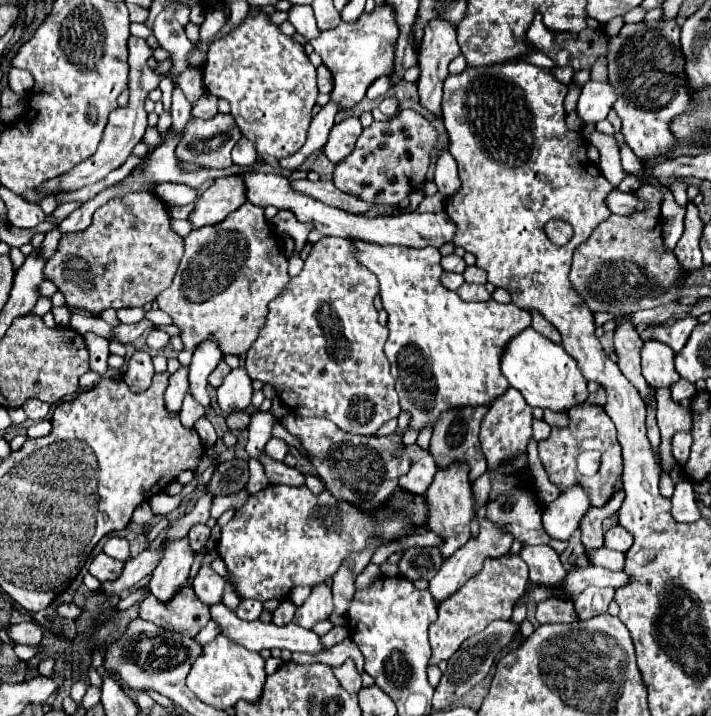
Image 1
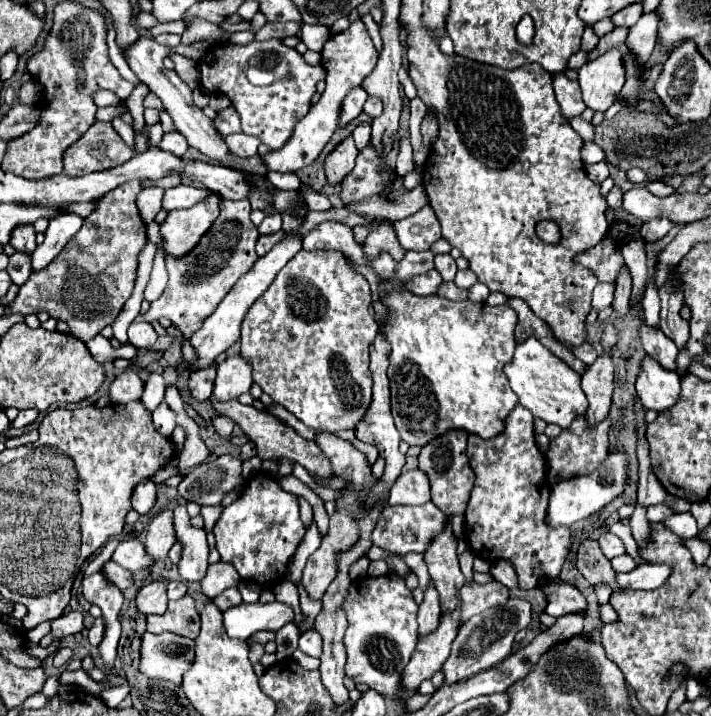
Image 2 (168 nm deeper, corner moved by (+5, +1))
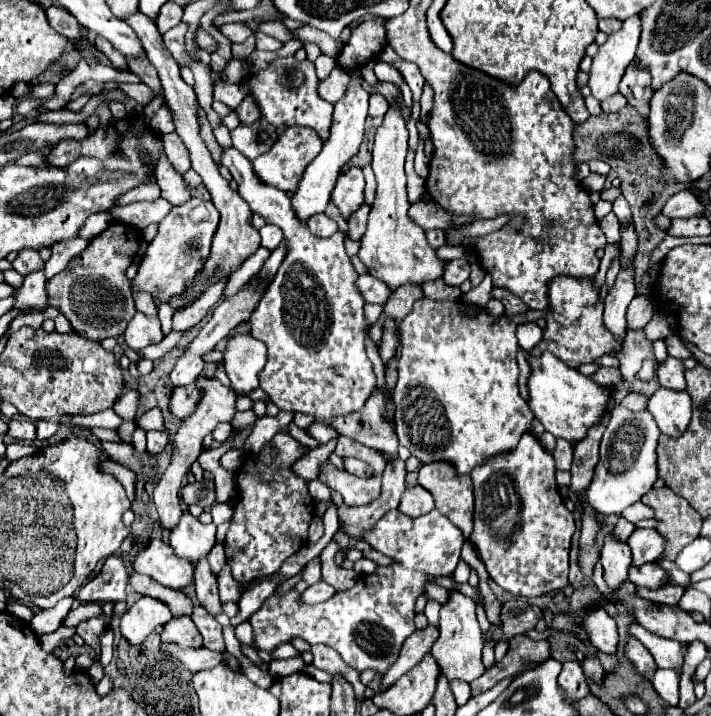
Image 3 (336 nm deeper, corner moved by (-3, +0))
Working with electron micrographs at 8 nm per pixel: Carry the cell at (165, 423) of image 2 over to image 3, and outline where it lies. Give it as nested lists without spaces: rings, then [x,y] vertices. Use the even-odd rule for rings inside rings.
[[[147,431],[147,453],[155,457],[167,447],[167,441],[169,441],[167,431]]]

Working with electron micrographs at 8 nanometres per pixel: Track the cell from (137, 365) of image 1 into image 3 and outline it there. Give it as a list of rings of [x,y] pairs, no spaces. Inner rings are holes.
[[[127,391],[113,407],[113,411],[123,419],[123,421],[133,421],[135,411],[137,411],[137,391]]]

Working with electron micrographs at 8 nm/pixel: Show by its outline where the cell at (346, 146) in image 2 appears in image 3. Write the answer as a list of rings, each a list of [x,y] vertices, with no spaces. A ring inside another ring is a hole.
[[[353,167],[337,179],[337,185],[331,193],[331,201],[337,205],[343,219],[351,219],[351,215],[363,205],[363,187],[365,179],[361,169]]]

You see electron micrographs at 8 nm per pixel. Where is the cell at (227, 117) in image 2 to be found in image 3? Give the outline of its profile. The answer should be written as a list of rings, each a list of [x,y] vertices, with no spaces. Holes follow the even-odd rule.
[[[247,95],[243,99],[243,103],[237,107],[235,113],[239,115],[241,123],[253,123],[255,119],[261,117],[261,111],[259,111],[259,107],[257,107],[257,103],[255,103],[255,99],[251,95]]]

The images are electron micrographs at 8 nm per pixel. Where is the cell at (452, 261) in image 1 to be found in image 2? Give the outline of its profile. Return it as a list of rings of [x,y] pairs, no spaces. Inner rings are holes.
[[[437,254],[437,256],[435,256],[435,268],[439,270],[439,274],[443,276],[445,282],[451,282],[451,280],[455,278],[457,264],[455,264],[455,260],[451,258],[451,254]]]

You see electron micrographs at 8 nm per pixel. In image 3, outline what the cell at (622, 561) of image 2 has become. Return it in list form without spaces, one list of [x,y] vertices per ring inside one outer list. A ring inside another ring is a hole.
[[[645,563],[641,567],[631,567],[631,583],[643,585],[649,589],[659,589],[663,581],[669,581],[669,573],[659,563]]]

